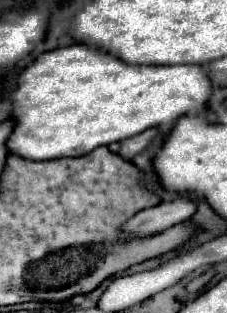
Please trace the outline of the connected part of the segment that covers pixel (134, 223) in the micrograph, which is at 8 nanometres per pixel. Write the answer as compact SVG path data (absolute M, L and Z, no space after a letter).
M177 197L173 201L167 203L159 203L151 209L143 209L139 211L135 217L131 217L127 221L127 225L123 227L127 233L135 233L135 235L155 235L159 231L165 231L177 223L183 223L187 219L191 219L197 211L197 203L189 197Z

